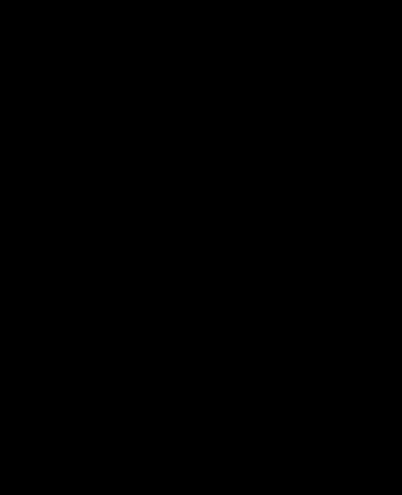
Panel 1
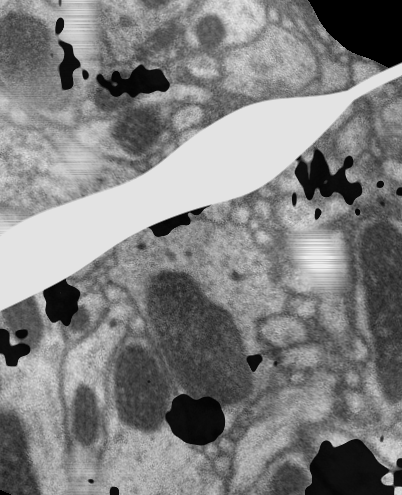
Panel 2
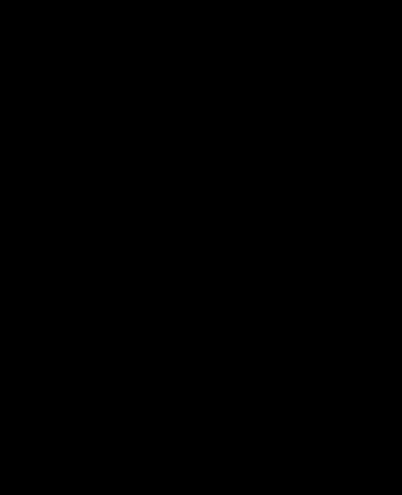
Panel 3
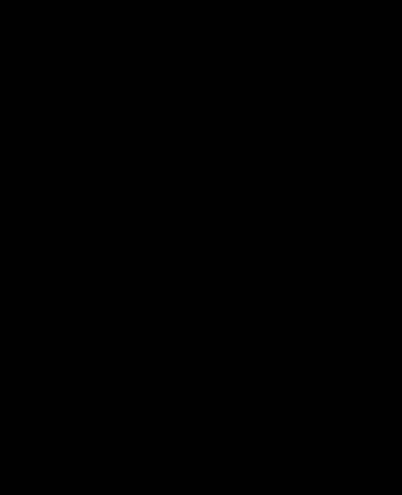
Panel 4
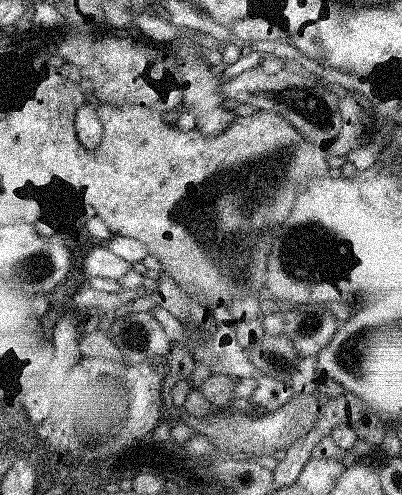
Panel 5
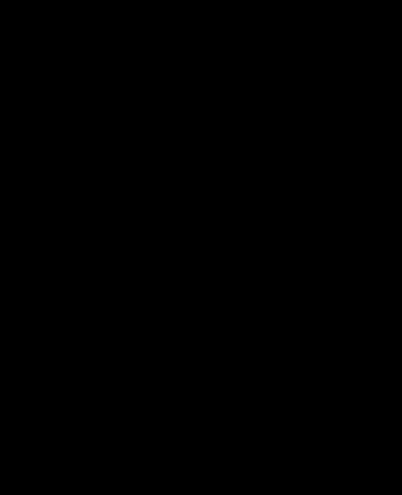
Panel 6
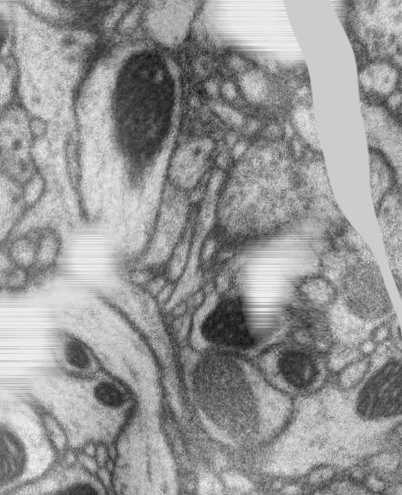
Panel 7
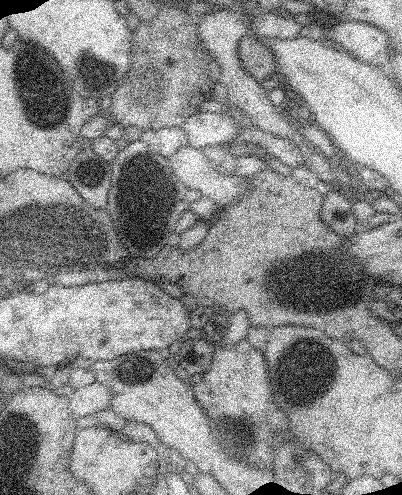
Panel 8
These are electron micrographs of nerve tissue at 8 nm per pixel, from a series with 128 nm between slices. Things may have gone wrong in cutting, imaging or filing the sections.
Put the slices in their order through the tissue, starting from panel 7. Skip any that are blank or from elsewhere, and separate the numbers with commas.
7, 8, 2, 5

